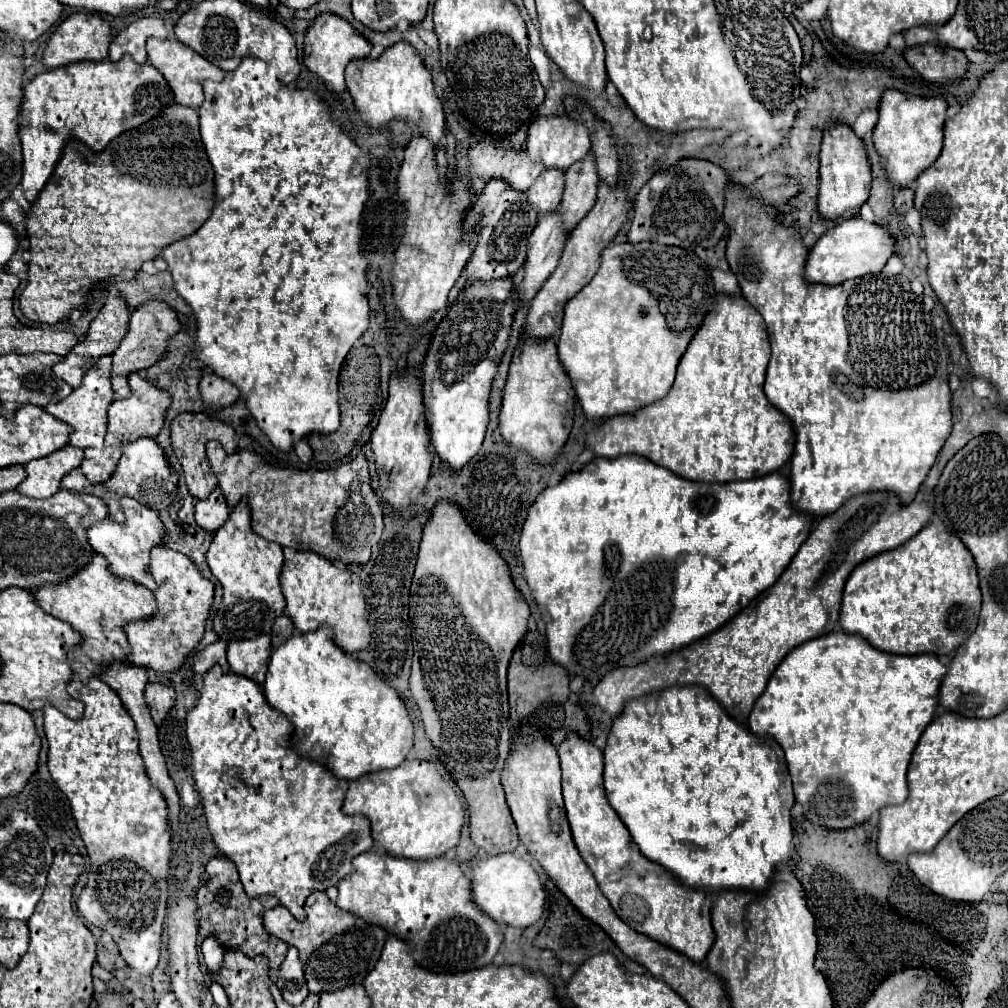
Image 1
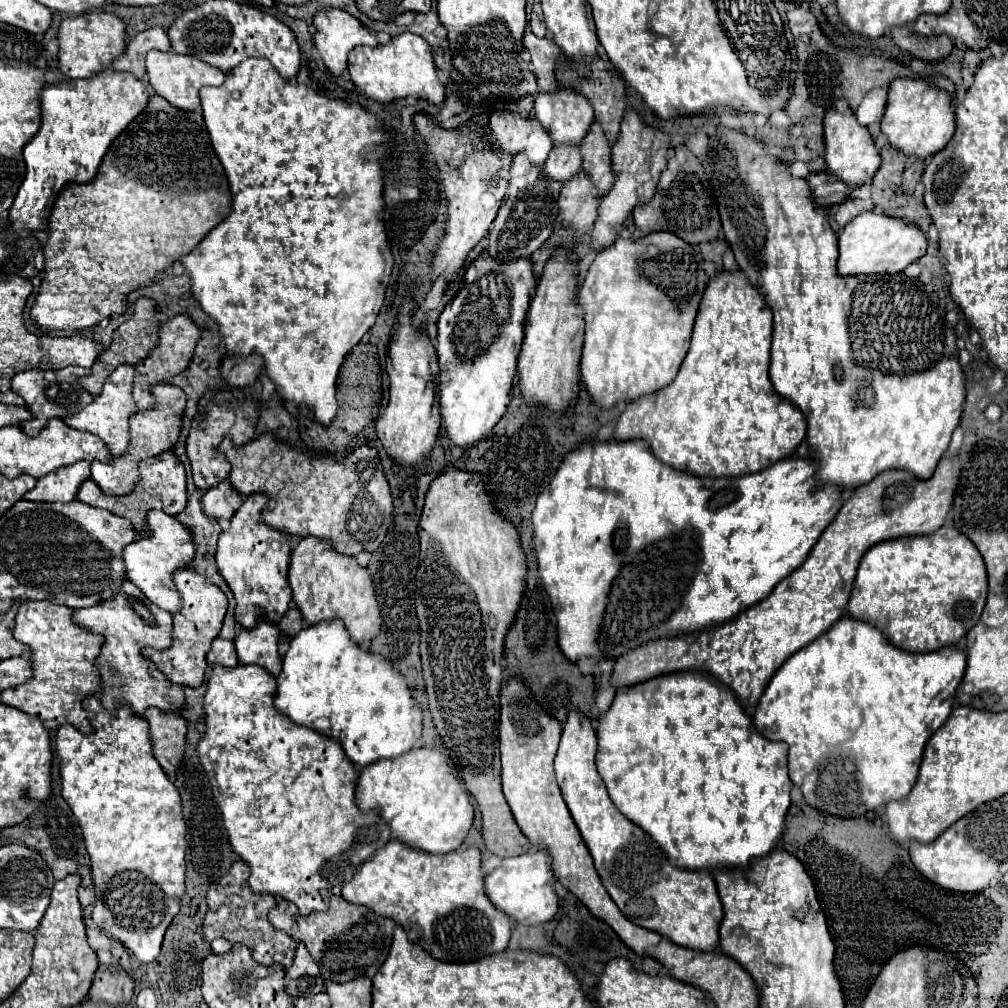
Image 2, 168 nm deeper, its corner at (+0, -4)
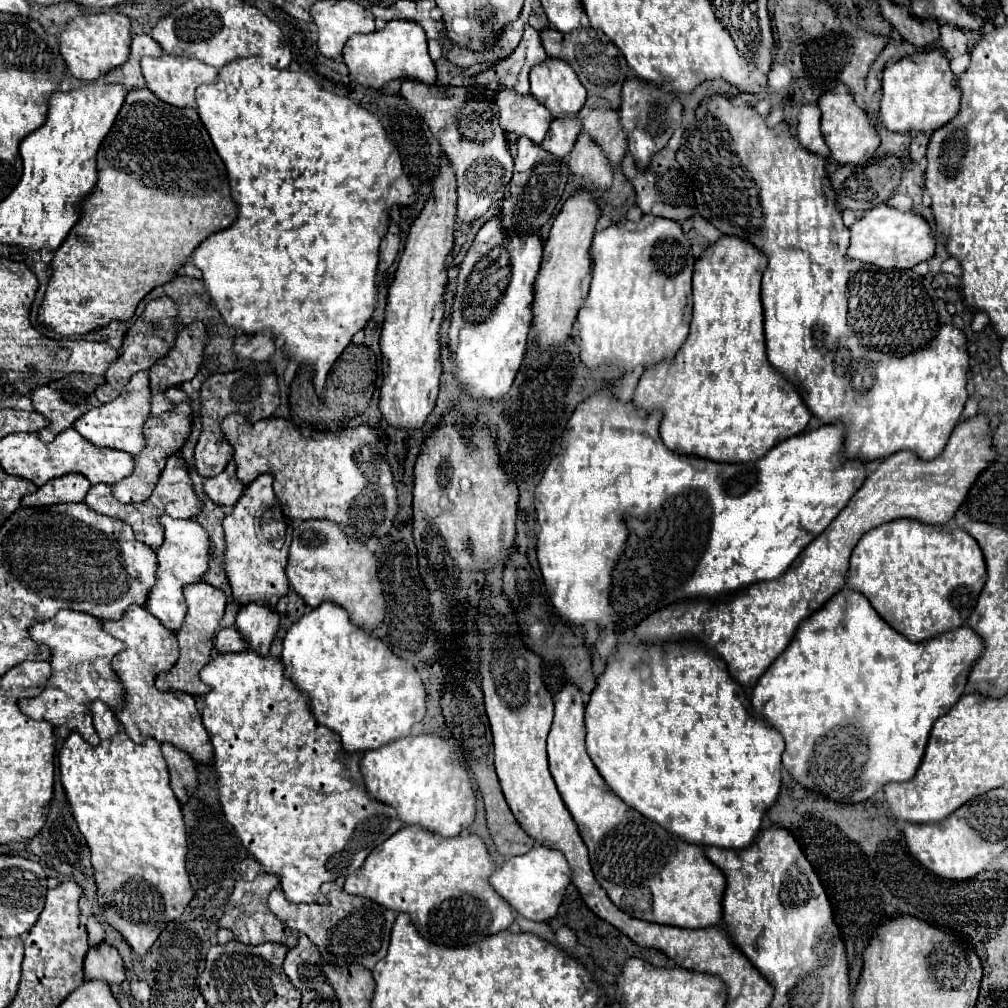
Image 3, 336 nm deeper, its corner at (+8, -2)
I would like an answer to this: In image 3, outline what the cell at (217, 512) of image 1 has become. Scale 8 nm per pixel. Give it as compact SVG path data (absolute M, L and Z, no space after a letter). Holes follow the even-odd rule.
M234 460L226 466L224 472L220 472L218 476L206 478L206 482L204 482L206 494L214 500L214 504L220 504L220 506L232 506L232 504L236 504L236 500L242 496L244 488L246 486L240 484L240 480L236 476L236 464L234 464Z

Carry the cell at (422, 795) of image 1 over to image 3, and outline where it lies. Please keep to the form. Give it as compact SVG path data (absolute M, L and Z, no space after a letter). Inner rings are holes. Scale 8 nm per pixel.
M418 734L394 740L376 752L366 752L360 762L368 794L396 808L404 824L418 824L444 838L458 836L474 822L476 792L468 770L460 764L456 748L438 734Z

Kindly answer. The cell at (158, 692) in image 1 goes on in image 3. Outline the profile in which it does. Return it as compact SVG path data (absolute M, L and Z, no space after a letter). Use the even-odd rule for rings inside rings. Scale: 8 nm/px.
M162 744L162 754L170 770L170 786L176 798L184 804L196 792L196 784L198 784L196 764L186 752L174 748L172 744Z

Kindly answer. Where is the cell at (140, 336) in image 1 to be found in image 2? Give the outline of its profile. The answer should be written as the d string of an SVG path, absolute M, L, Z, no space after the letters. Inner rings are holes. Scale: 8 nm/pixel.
M178 314L178 316L170 318L168 322L160 324L160 328L158 328L158 344L150 350L148 358L144 358L142 362L134 364L136 376L134 376L132 396L134 396L134 402L136 402L138 408L144 410L144 408L152 408L154 406L154 398L152 398L148 388L152 384L164 382L164 380L180 374L188 366L188 362L190 362L190 358L194 354L194 346L198 342L198 338L200 338L200 330L196 328L196 324L186 314Z

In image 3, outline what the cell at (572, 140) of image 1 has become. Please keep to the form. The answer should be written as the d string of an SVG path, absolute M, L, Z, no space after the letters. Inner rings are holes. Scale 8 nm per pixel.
M546 58L530 68L530 92L554 118L576 114L586 102L586 90L572 66L556 58Z

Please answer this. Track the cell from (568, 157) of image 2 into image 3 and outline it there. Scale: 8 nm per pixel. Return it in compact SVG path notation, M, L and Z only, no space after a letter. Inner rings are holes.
M560 116L560 120L552 120L542 148L558 158L564 158L572 150L580 130L580 116Z

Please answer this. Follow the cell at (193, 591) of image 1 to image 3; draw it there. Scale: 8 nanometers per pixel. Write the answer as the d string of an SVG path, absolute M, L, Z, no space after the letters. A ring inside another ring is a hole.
M200 582L200 584L190 584L184 588L184 596L186 596L186 604L188 604L188 614L184 618L184 626L178 632L178 642L180 642L180 658L174 664L174 668L170 672L164 672L158 676L156 686L160 690L174 690L174 692L186 692L192 696L204 696L208 694L208 684L204 684L200 680L200 668L206 666L212 658L212 650L214 650L214 636L218 630L218 624L224 616L224 608L226 608L226 596L222 590Z

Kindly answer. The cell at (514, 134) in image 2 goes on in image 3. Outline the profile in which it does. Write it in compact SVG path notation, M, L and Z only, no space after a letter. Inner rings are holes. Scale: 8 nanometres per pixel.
M506 88L498 92L496 104L500 108L500 126L506 132L528 136L536 144L544 140L552 114L532 94L518 94L516 90Z

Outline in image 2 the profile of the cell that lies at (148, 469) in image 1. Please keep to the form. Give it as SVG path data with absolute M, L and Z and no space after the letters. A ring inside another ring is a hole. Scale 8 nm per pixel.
M170 450L164 452L164 454L152 456L152 458L144 458L138 464L138 470L140 470L140 480L124 496L106 496L106 494L102 494L102 490L94 482L84 482L80 486L76 498L86 502L86 504L110 510L112 514L130 520L136 532L140 532L142 536L148 536L146 522L144 522L144 514L148 510L158 508L158 510L164 510L170 516L176 516L178 512L184 510L184 506L186 506L186 472L184 472L184 466L180 464L180 460Z

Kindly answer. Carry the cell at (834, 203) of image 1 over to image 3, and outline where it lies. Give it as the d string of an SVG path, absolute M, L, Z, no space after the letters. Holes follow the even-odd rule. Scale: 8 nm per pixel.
M838 84L836 88L824 92L824 96L820 96L818 106L822 110L822 136L832 152L832 158L838 160L840 164L864 164L870 162L870 158L874 156L878 144L880 144L880 136L876 132L876 128L870 124L870 118L866 114L866 110L862 110L850 90L844 84Z

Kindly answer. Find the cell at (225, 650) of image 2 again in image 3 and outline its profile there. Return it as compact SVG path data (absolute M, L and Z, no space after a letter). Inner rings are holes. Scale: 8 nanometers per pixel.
M222 628L216 636L216 652L226 654L226 652L242 652L244 650L244 640L240 640L240 632L236 628Z

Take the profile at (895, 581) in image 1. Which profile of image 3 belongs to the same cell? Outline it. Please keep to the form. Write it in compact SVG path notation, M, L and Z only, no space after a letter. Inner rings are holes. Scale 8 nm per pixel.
M900 518L870 530L858 542L846 586L862 592L896 632L912 642L924 642L962 626L970 618L984 582L984 554L968 532Z

